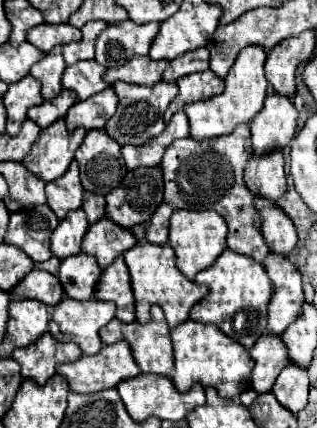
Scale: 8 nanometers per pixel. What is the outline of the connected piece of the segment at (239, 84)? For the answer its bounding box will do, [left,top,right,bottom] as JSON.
[185,47,267,141]

